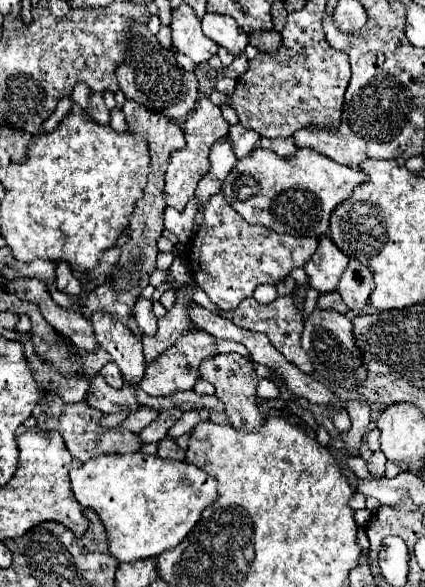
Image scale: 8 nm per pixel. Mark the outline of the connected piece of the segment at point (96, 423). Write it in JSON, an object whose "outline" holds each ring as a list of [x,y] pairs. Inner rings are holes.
{"outline":[[[44,392],[42,402],[38,402],[32,416],[38,420],[40,430],[58,430],[64,436],[68,450],[82,462],[88,462],[90,458],[100,456],[100,454],[108,454],[108,452],[138,452],[142,448],[142,440],[138,438],[138,434],[126,430],[122,424],[116,428],[100,426],[100,420],[104,414],[100,410],[92,408],[88,404],[88,400],[80,400],[80,402],[70,404],[70,402],[64,402],[54,392]]]}

